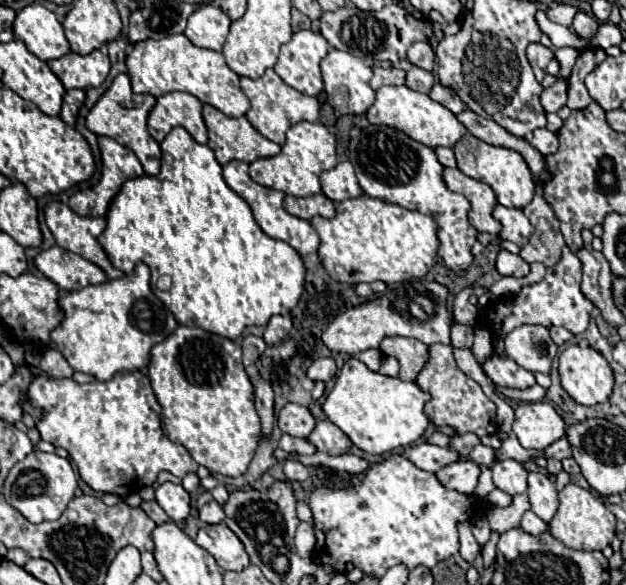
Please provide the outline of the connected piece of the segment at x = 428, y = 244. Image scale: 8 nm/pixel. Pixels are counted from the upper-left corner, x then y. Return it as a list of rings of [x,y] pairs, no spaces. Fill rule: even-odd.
[[[365,194],[339,202],[335,218],[331,220],[313,218],[311,224],[321,238],[321,248],[317,254],[325,270],[329,272],[331,278],[345,284],[361,284],[361,282],[375,282],[375,280],[381,280],[385,284],[395,284],[395,282],[415,280],[415,278],[423,278],[439,262],[439,254],[437,254],[439,224],[435,222],[433,216],[427,216],[417,210],[407,210],[403,206],[389,204],[377,198],[369,198]]]

